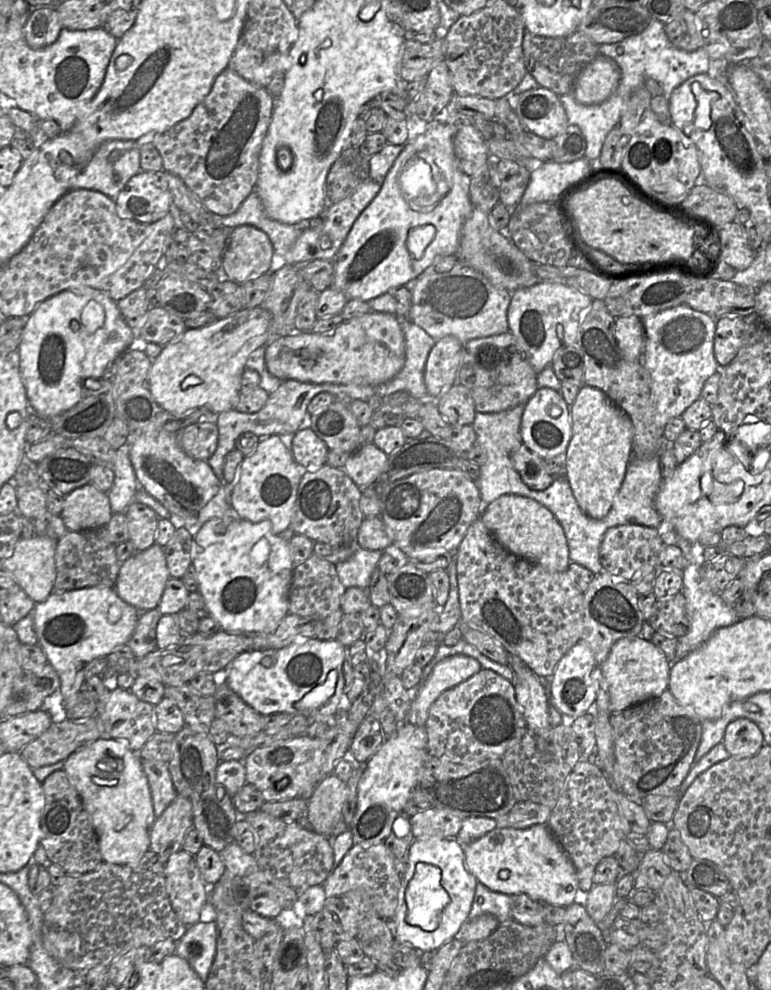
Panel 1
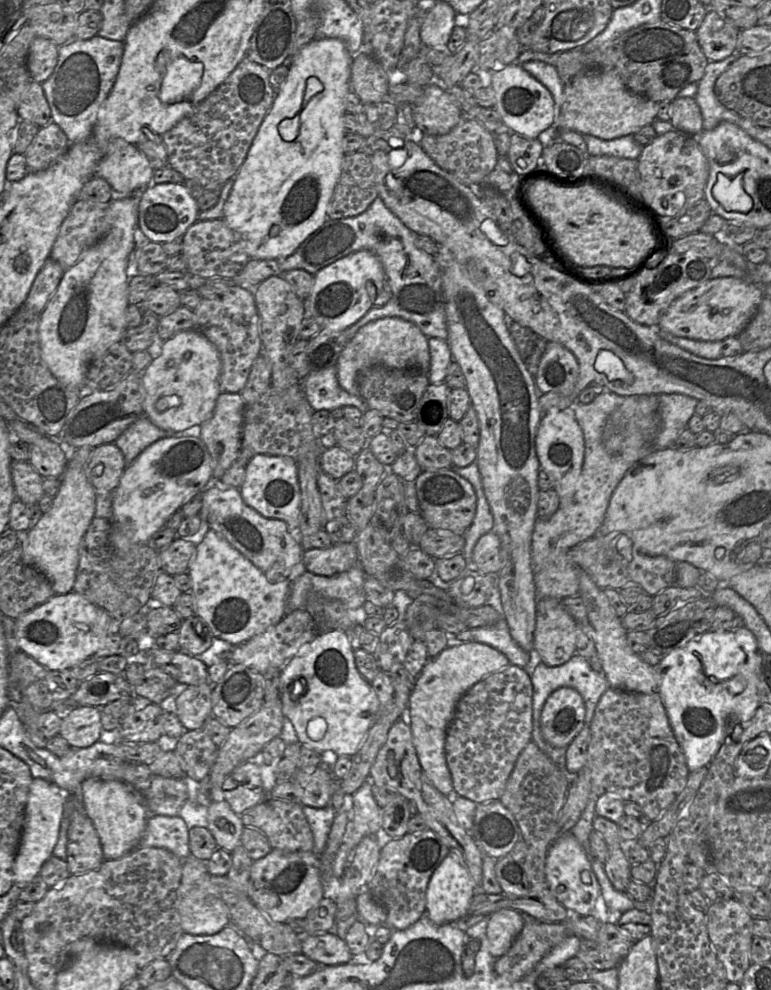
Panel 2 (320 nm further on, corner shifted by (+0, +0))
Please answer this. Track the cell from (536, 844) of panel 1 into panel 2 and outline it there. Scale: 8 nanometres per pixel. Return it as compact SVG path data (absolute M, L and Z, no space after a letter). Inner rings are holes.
M571 831L558 837L550 846L545 863L545 877L551 893L569 913L592 915L597 899L601 896L601 888L586 850ZM583 871L589 873L591 879L589 884L581 880Z

